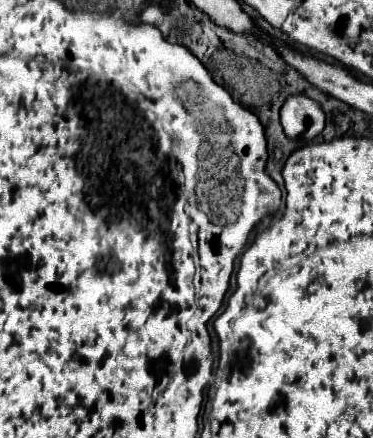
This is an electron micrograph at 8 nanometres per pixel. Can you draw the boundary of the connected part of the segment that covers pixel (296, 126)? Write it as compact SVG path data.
M304 94L288 96L280 110L280 118L284 132L290 138L314 140L324 128L324 110L316 100Z

